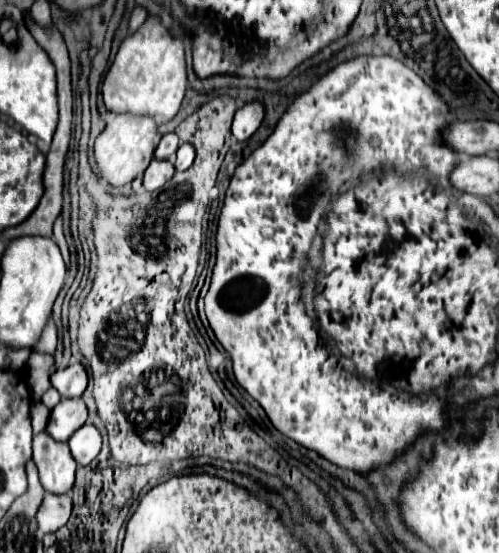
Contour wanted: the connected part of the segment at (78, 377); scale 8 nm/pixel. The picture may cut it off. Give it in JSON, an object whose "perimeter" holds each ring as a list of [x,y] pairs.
{"perimeter":[[[73,364],[65,370],[55,370],[51,384],[63,398],[79,398],[87,388],[87,370],[81,364]]]}

